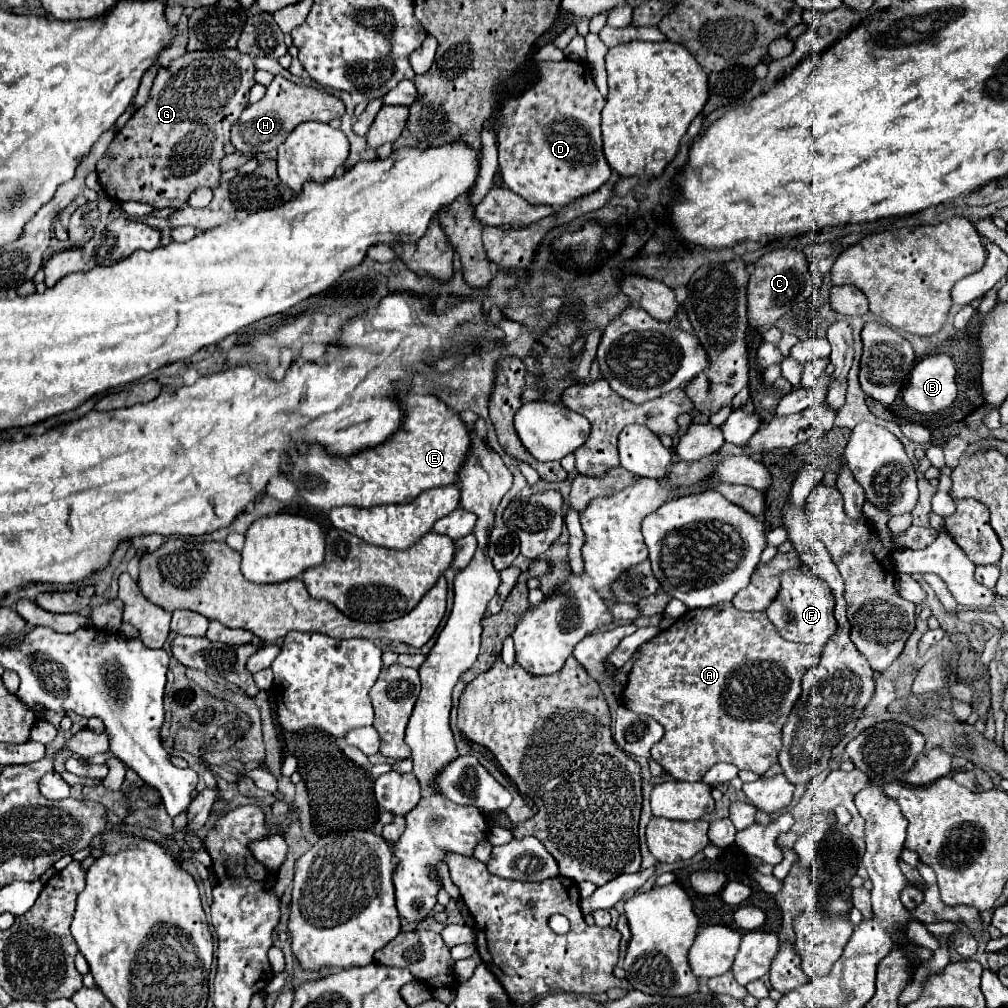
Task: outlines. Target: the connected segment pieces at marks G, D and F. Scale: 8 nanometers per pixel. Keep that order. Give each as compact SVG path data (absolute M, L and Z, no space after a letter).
M216 49L216 51L194 51L194 53L186 53L178 59L174 59L170 63L168 69L158 69L156 73L156 79L154 79L154 85L152 85L152 91L150 91L150 99L148 103L144 105L144 109L140 109L140 113L136 111L130 121L124 125L124 129L120 133L116 133L114 141L110 143L106 155L98 161L98 177L100 177L100 183L102 183L102 189L104 193L112 199L112 201L138 201L138 203L148 203L156 209L162 209L162 207L178 207L182 209L190 197L190 193L198 187L210 187L214 189L218 185L218 179L220 179L220 161L224 157L224 145L230 141L230 129L232 125L240 119L240 113L248 107L248 95L250 95L250 89L252 85L256 83L254 81L254 73L256 73L256 67L254 67L254 61L244 55L244 53L238 53L236 49Z
M570 59L560 63L536 63L534 81L520 93L506 97L498 111L498 119L502 121L498 135L498 155L506 187L524 197L530 205L552 205L560 209L608 183L612 169L608 167L602 153L602 109L604 97L596 89L590 67L586 63L574 63Z
M808 567L784 571L780 579L782 579L782 589L764 613L776 625L778 633L786 641L808 645L814 653L818 653L821 657L824 645L828 643L830 635L836 631L836 619L832 615L834 597L832 597L830 587L822 579L818 579Z

